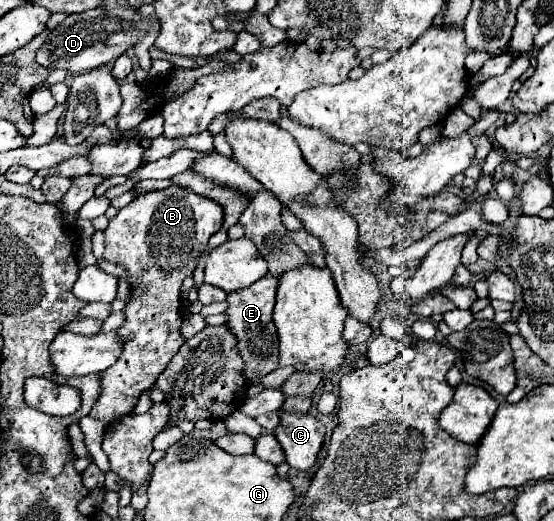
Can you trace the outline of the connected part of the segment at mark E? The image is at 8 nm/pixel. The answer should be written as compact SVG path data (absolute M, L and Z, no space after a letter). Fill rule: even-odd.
M262 277L248 289L230 293L226 299L228 301L226 315L230 317L228 327L238 337L238 349L246 363L244 375L254 385L258 385L268 373L278 369L278 333L272 321L272 307L276 303L276 287L278 287L276 277Z

